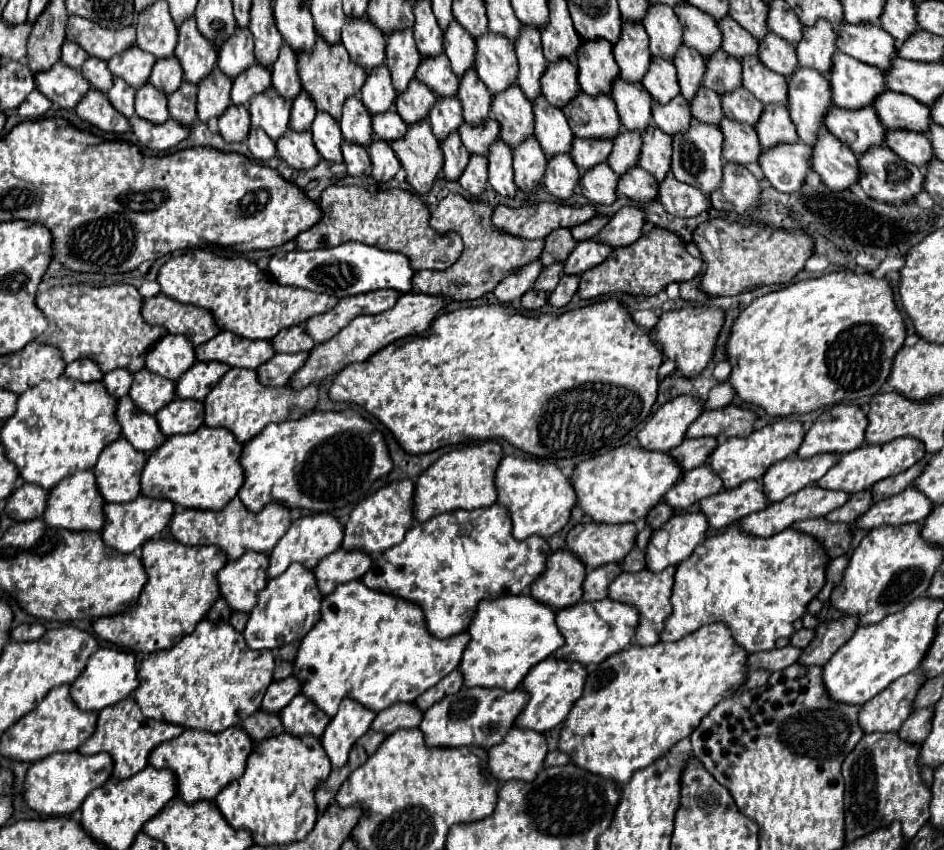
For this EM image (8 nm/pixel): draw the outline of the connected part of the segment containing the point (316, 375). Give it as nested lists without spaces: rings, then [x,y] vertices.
[[[402,294],[396,302],[394,308],[382,312],[382,314],[376,314],[376,316],[358,316],[354,318],[346,328],[342,328],[332,340],[324,342],[324,344],[316,344],[304,366],[294,372],[294,376],[290,378],[288,386],[290,388],[304,388],[312,382],[320,382],[322,378],[328,378],[336,372],[340,372],[342,368],[346,368],[348,364],[356,364],[356,362],[364,362],[370,358],[370,354],[376,354],[378,350],[382,350],[384,346],[388,346],[390,342],[398,340],[398,338],[404,338],[404,336],[412,336],[412,334],[420,334],[424,332],[432,320],[436,318],[436,314],[444,308],[444,298],[438,298],[438,296],[426,296],[426,294]]]

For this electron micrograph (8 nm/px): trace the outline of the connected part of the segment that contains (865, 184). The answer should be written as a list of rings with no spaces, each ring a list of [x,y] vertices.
[[[888,146],[870,148],[864,156],[860,156],[858,162],[860,162],[860,168],[862,168],[860,186],[864,188],[864,192],[872,200],[886,202],[886,204],[908,204],[924,190],[922,172],[914,164],[908,164],[898,154],[894,154]]]

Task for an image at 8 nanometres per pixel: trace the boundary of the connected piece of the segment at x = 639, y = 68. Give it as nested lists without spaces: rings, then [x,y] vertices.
[[[624,22],[622,24],[622,36],[614,44],[614,58],[620,66],[620,78],[628,84],[642,82],[648,66],[650,66],[650,48],[648,48],[648,36],[642,24]]]

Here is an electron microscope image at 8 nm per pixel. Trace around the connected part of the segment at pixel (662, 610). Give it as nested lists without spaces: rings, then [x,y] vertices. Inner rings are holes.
[[[670,566],[662,572],[640,570],[634,574],[620,574],[610,584],[608,598],[620,600],[622,604],[630,604],[630,606],[638,608],[638,612],[640,612],[640,620],[638,620],[636,634],[634,634],[634,644],[646,646],[646,644],[658,642],[658,634],[664,626],[664,618],[670,614],[670,594],[672,594],[672,584],[674,584],[674,570],[676,570],[676,566]]]

